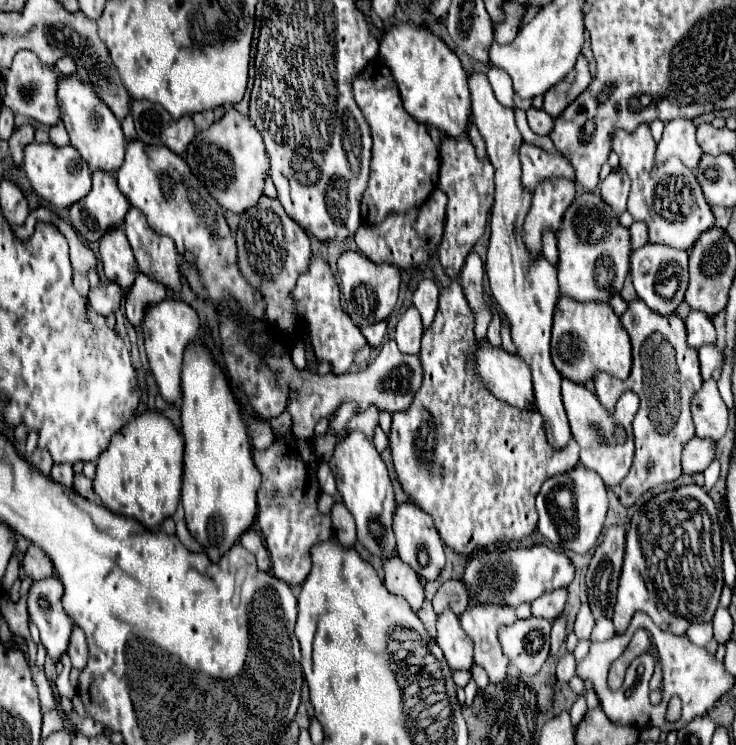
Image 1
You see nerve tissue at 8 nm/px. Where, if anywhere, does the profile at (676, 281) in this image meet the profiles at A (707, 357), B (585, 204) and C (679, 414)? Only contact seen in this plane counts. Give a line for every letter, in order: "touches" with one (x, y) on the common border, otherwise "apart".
A: apart
B: touches (629, 262)
C: touches (652, 309)

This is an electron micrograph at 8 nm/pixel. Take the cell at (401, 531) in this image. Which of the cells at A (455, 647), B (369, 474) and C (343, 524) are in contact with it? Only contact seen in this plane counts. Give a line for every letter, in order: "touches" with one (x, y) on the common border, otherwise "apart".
A: apart
B: touches (393, 530)
C: apart

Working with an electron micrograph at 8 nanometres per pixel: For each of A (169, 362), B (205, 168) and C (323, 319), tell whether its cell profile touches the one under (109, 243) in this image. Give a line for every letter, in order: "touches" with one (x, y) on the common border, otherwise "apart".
A: apart
B: apart
C: apart

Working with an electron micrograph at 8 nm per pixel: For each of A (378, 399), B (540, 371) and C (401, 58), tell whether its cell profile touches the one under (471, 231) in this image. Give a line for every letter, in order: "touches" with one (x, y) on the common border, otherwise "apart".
A: apart
B: touches (494, 187)
C: touches (453, 137)

